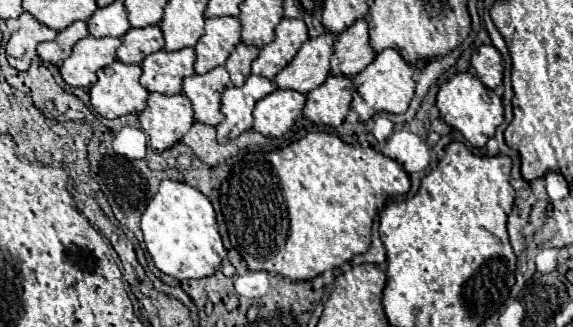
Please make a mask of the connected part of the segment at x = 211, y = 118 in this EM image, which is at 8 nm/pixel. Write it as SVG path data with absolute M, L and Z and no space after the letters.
M217 66L207 74L193 74L185 78L183 94L189 96L197 122L217 126L223 120L221 94L229 84L231 80L225 66Z

